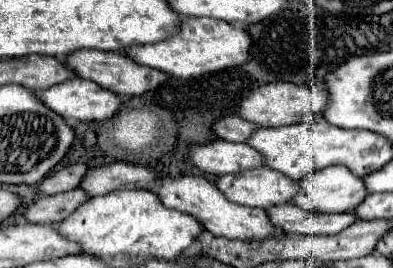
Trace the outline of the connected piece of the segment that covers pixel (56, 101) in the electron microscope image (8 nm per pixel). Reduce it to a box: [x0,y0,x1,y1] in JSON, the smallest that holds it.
[38,78,120,122]

